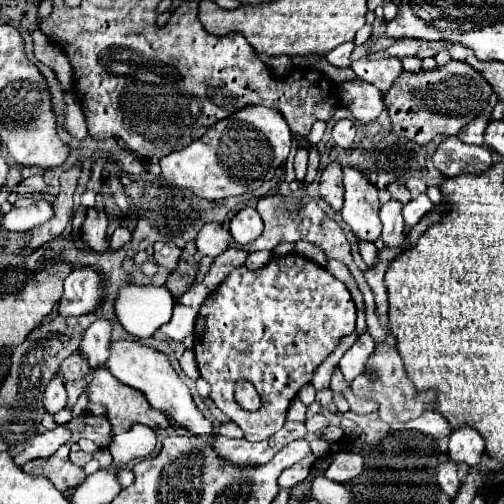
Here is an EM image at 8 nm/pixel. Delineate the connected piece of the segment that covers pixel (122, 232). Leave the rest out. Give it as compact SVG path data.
M118 227L118 229L112 233L110 247L112 247L112 249L118 249L118 247L124 247L128 241L130 241L130 229L128 229L128 227Z

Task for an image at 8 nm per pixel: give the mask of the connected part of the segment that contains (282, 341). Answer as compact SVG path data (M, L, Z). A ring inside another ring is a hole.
M274 255L266 267L256 271L246 265L234 269L204 301L194 329L194 353L200 375L212 385L210 399L216 407L228 415L242 431L248 441L264 441L284 425L286 411L296 393L310 383L314 369L332 353L340 337L348 335L356 327L356 307L350 291L342 281L330 275L318 263L298 255ZM248 381L256 387L262 405L256 411L246 411L234 399L236 383Z

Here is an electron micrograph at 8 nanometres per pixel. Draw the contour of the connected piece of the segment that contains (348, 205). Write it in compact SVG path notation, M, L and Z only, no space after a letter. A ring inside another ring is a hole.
M344 165L344 207L340 213L358 239L376 241L380 237L382 225L378 211L378 187L356 167Z

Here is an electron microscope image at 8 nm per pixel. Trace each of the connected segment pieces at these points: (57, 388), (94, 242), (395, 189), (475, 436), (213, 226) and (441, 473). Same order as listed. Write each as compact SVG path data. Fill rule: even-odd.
M54 377L44 391L44 407L50 413L58 413L66 407L66 387L60 377Z
M88 211L86 213L86 221L84 221L82 239L88 243L90 249L106 251L108 249L106 229L108 229L108 215L106 215L106 211Z
M390 183L388 187L386 187L386 191L388 191L388 195L390 197L394 197L394 199L400 199L402 203L406 203L408 199L410 199L410 191L406 189L406 185L402 185L402 183Z
M462 425L450 435L450 451L448 455L456 463L468 463L470 467L480 463L484 453L484 437L470 425Z
M206 223L196 237L196 247L200 255L218 257L230 247L230 239L232 235L222 223Z
M448 459L448 461L444 461L444 463L438 465L436 477L438 477L438 485L440 485L440 489L442 489L448 497L456 495L456 487L458 487L460 479L456 477L456 463L454 463L452 459Z

